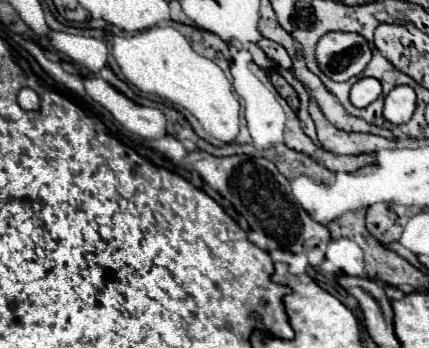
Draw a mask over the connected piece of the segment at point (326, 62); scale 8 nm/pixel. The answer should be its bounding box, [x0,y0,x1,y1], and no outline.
[316,32,372,82]

